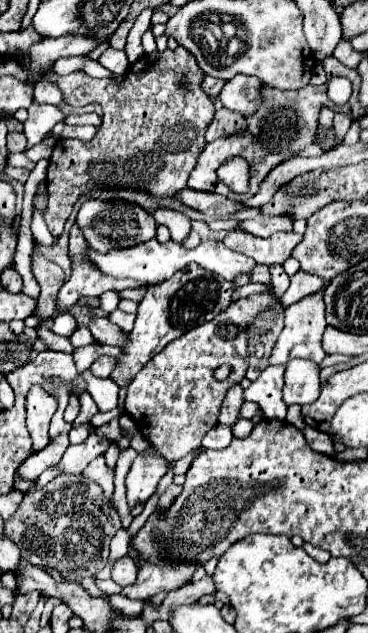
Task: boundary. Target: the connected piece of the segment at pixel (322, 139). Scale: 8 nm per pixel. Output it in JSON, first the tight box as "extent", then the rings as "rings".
{"extent":[313,126,337,152],"rings":[[[317,126],[317,132],[315,132],[315,140],[313,140],[313,142],[315,142],[317,146],[321,146],[321,150],[325,150],[325,152],[333,150],[333,148],[337,146],[337,136],[335,136],[333,126],[327,128],[327,130],[323,130],[321,126]]]}

